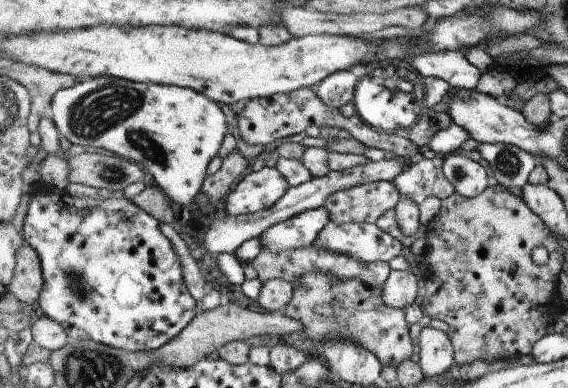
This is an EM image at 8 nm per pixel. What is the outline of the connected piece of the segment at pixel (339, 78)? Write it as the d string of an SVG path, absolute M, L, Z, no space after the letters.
M341 71L318 84L316 93L328 106L341 109L343 106L355 102L359 78L353 72Z

